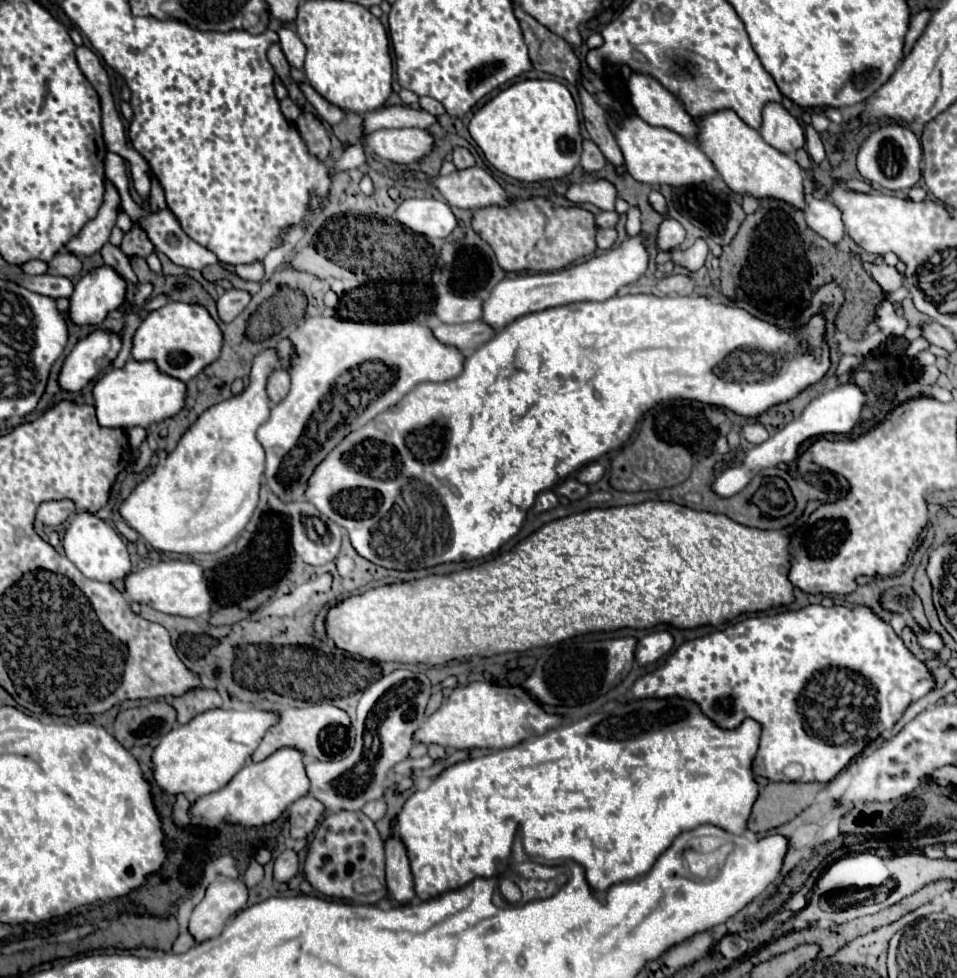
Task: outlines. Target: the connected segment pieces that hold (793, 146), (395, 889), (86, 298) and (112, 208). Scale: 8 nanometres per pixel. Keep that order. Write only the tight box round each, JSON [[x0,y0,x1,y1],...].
[[761,104,805,156],[385,834,415,904],[69,266,127,326],[67,180,119,256]]

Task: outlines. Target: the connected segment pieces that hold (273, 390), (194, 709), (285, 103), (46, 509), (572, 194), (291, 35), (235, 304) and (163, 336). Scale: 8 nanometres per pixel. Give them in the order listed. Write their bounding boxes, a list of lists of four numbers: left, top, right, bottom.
[[267,370,289,402],[173,690,223,724],[280,97,302,122],[37,500,75,526],[567,180,615,210],[279,26,305,70],[217,290,251,322],[131,300,223,382]]

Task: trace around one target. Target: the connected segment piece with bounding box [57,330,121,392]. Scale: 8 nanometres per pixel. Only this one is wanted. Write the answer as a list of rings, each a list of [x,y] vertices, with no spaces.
[[[97,330],[79,340],[63,362],[59,372],[59,386],[67,392],[85,388],[101,370],[105,370],[121,350],[121,340],[115,334]]]

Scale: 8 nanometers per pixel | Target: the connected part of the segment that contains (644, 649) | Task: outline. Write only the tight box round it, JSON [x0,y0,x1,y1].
[637,630,673,664]

